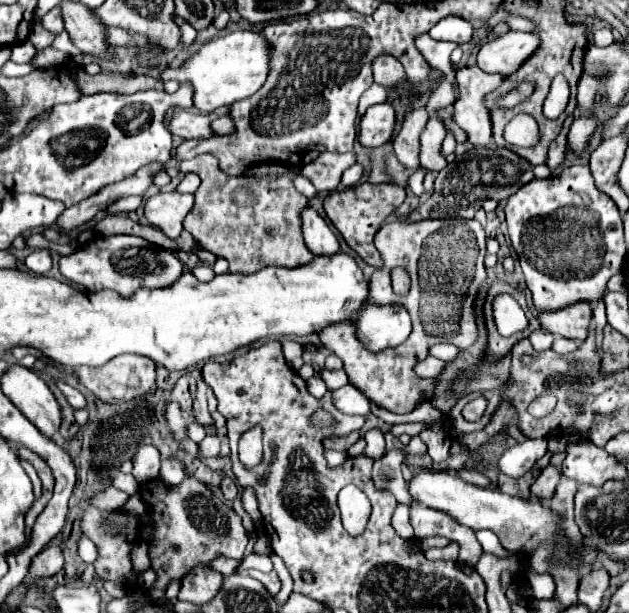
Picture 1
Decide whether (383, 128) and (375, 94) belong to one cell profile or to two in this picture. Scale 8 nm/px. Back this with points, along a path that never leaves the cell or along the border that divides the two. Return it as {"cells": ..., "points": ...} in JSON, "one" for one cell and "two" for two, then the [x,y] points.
{"cells":"two","points":[[359,118],[363,117],[365,115],[365,112],[371,106],[389,100]]}

